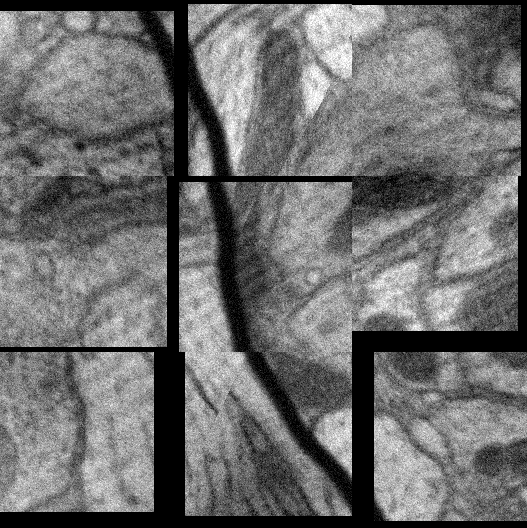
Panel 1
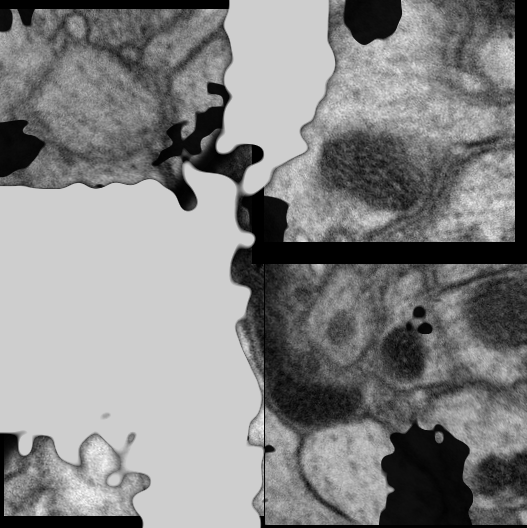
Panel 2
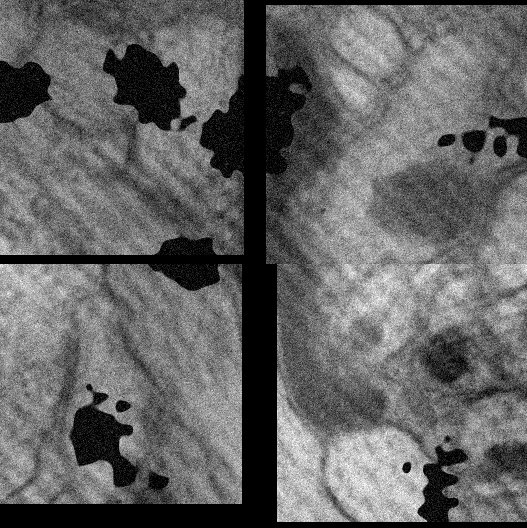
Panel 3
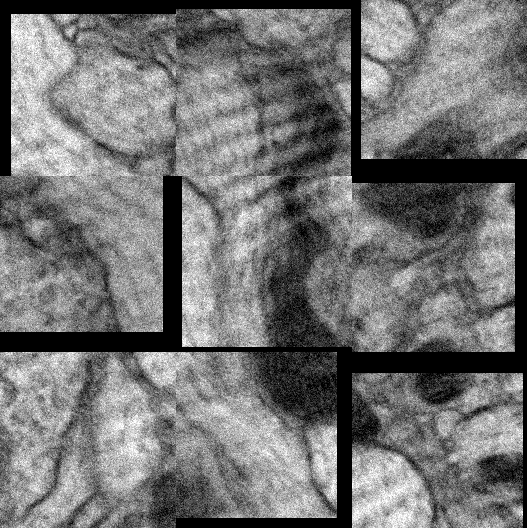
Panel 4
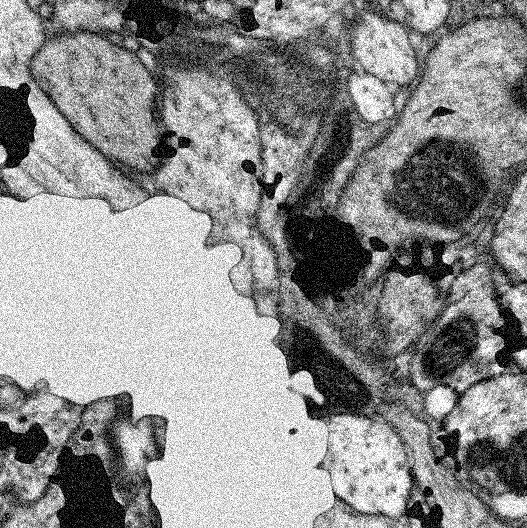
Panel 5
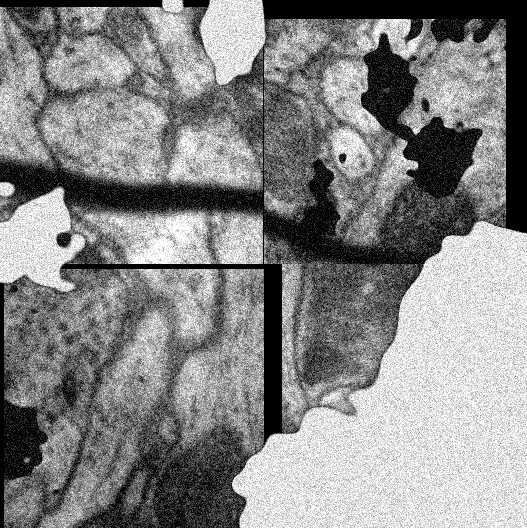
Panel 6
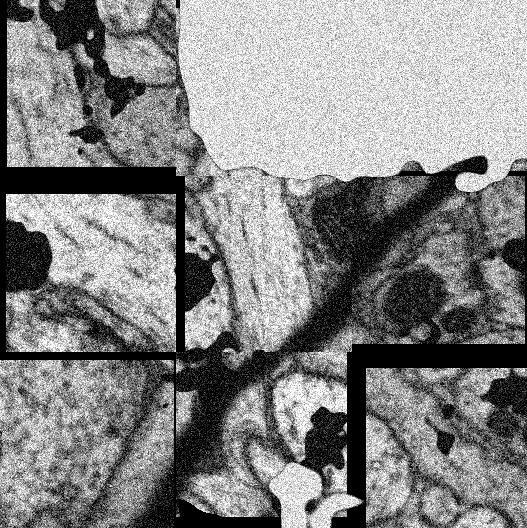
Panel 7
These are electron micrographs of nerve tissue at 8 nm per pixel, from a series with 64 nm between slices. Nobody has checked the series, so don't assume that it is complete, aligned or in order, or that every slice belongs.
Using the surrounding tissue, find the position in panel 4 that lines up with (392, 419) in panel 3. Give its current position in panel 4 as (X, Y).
(385, 442)

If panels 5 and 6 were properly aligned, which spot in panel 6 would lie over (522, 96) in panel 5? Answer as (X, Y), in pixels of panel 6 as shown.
(495, 129)

